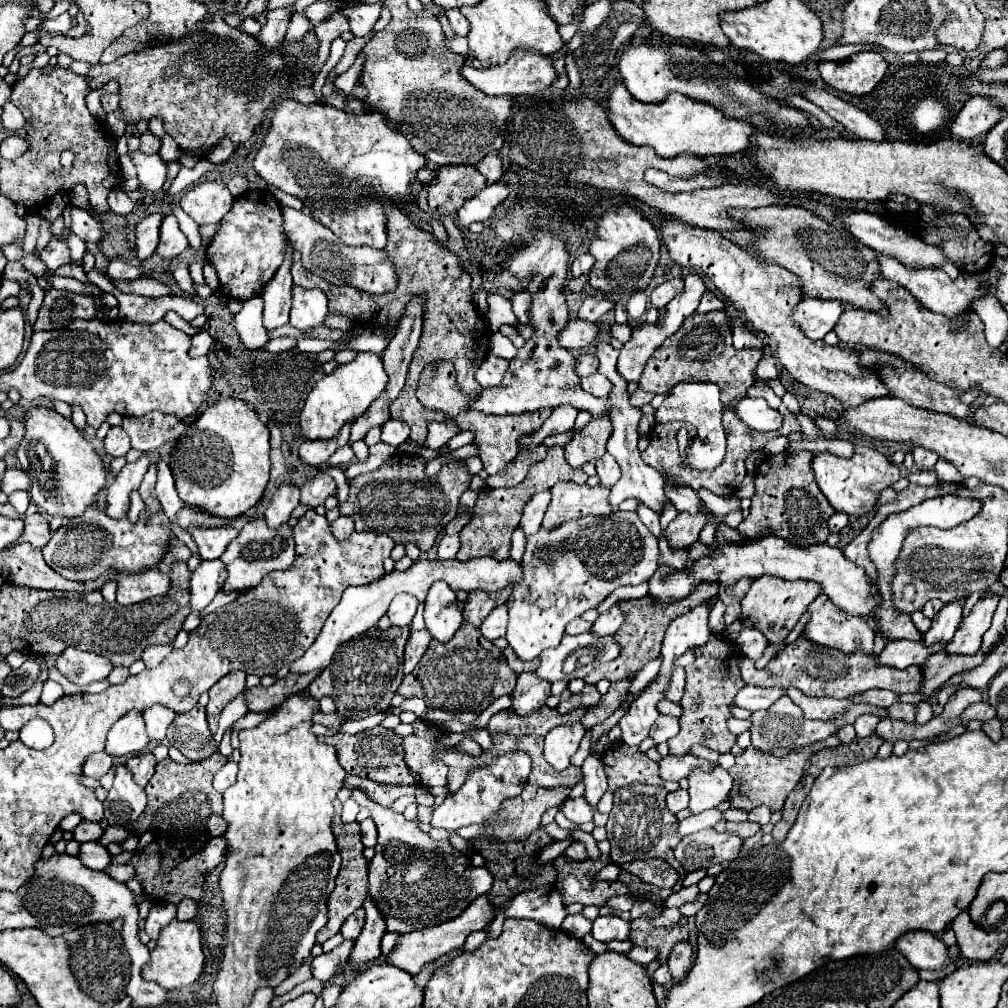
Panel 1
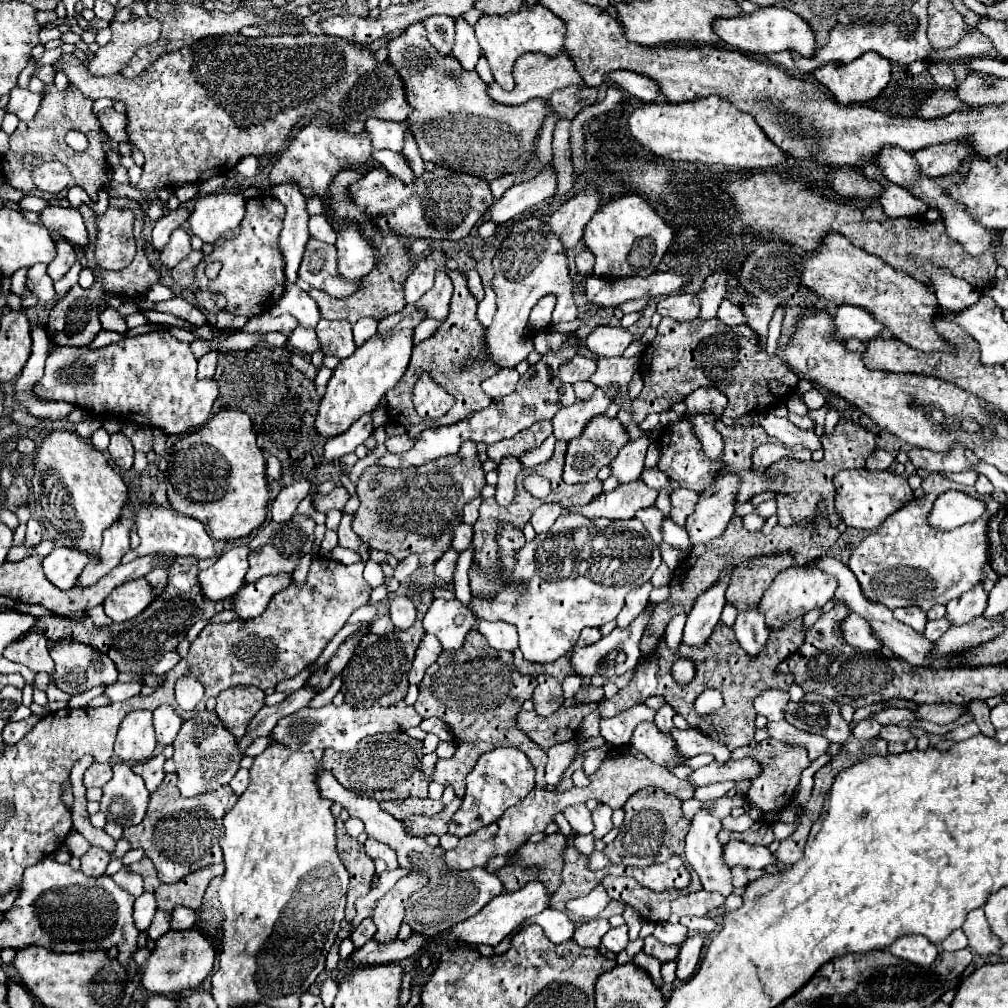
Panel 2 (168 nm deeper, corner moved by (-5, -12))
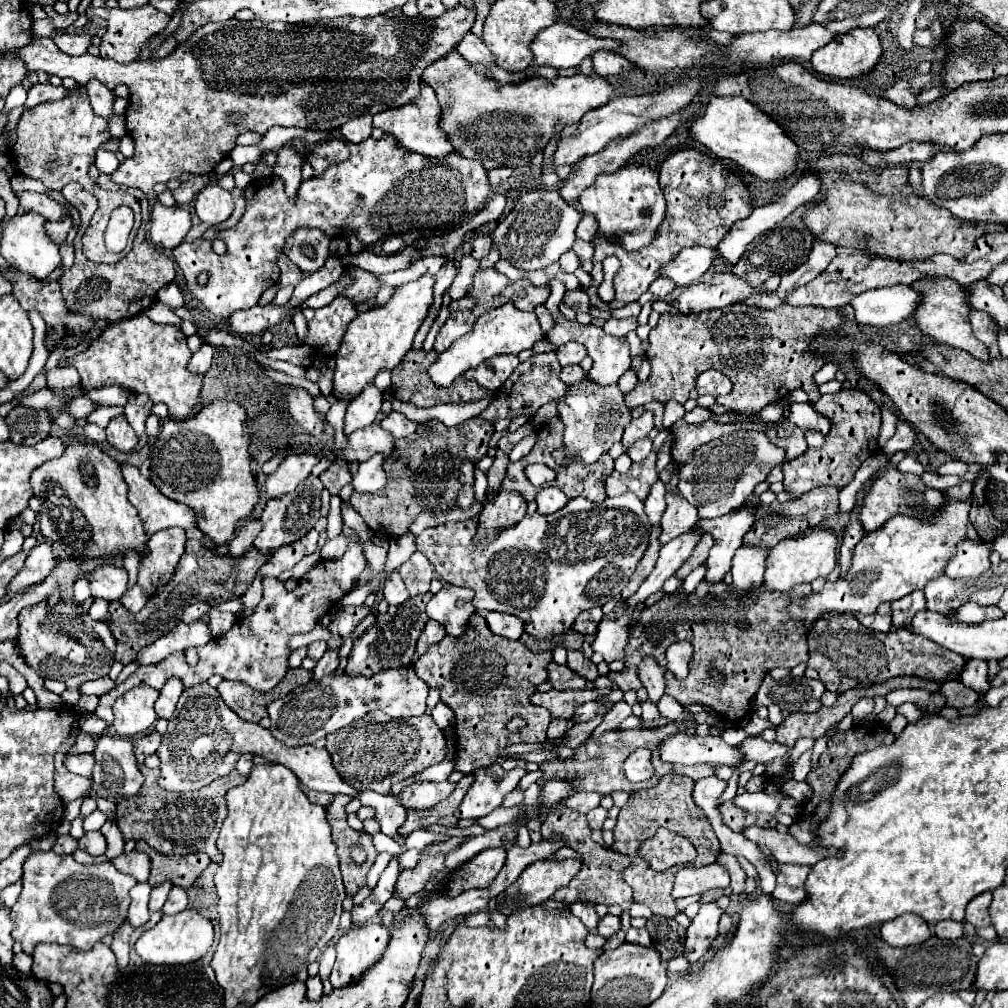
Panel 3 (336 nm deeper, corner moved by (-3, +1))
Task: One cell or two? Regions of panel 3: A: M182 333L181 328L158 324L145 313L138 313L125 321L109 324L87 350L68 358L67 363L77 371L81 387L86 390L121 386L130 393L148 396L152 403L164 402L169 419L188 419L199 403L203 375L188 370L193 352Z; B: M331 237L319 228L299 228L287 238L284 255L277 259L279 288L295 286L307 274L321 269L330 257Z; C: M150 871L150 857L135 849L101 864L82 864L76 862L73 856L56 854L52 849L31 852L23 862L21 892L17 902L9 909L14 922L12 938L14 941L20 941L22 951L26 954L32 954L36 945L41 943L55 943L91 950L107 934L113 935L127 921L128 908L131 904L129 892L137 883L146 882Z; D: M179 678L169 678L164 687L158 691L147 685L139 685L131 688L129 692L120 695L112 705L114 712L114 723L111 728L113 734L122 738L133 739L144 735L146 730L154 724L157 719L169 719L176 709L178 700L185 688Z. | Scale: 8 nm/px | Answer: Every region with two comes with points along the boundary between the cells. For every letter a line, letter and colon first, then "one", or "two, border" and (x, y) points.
A: one
B: two, border (284, 255), (295, 265), (305, 274)
C: two, border (111, 860), (111, 863), (119, 871), (126, 874), (129, 873), (137, 882)
D: two, border (159, 691), (158, 697), (153, 704), (154, 713), (157, 718)

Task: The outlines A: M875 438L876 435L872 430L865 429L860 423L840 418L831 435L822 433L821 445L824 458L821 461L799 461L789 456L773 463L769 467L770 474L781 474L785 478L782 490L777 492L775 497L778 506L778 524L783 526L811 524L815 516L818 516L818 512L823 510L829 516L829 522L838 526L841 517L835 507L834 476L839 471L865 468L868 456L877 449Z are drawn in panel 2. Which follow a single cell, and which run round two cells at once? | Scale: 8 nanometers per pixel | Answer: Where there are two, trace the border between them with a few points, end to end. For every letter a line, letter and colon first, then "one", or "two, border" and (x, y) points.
A: one

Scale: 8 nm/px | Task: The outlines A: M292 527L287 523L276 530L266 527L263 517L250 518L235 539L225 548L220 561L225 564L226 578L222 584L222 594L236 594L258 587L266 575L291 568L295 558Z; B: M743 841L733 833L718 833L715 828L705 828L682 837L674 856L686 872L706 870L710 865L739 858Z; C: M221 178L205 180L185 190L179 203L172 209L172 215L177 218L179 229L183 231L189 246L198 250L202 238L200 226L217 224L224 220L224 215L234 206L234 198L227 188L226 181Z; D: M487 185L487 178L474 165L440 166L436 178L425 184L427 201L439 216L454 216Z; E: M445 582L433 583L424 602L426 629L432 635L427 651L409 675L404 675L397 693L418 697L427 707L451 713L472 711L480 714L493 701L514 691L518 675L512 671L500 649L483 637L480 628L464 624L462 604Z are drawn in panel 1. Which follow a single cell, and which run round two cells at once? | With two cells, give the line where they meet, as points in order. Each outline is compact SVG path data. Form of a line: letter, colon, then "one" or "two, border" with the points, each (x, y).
A: one
B: one
C: two, border (177, 204), (188, 215), (199, 226)
D: one
E: two, border (463, 623), (446, 642), (432, 639)

